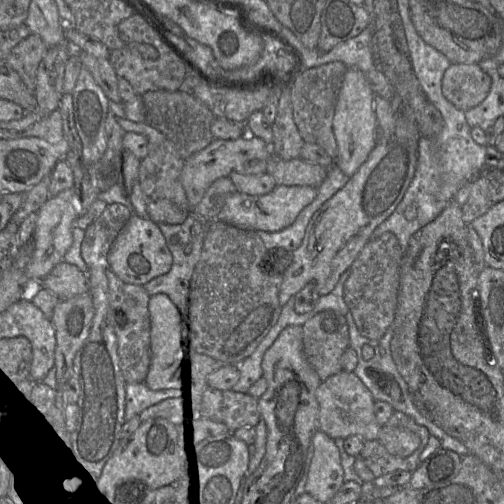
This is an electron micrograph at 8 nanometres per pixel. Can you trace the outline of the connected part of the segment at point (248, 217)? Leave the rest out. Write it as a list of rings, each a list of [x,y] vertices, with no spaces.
[[[276,185],[264,195],[247,195],[236,191],[227,197],[217,220],[246,231],[280,231],[295,221],[299,213],[315,199],[317,192],[317,188],[312,186],[286,185]]]

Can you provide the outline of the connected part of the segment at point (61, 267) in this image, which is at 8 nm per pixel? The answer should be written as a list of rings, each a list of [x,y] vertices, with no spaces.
[[[61,261],[40,281],[40,286],[52,292],[57,299],[87,293],[87,274],[80,273],[73,265]]]

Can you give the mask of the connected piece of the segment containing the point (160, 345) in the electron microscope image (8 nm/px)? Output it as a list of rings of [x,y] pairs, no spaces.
[[[167,295],[150,296],[147,308],[150,323],[150,365],[142,383],[152,391],[183,390],[194,355],[189,331]]]

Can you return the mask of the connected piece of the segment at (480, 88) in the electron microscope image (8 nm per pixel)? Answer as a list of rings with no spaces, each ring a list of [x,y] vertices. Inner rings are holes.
[[[451,63],[443,74],[441,89],[448,101],[465,112],[483,102],[491,83],[491,77],[478,64]]]

